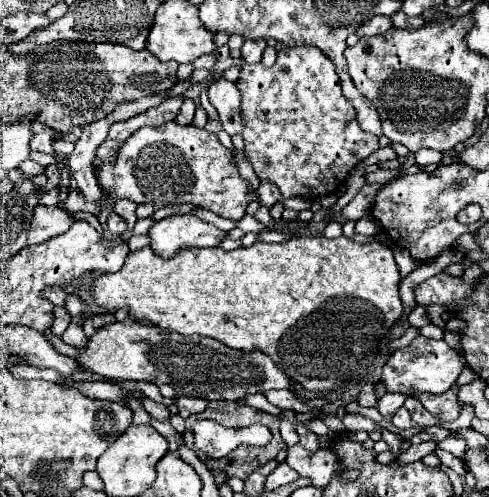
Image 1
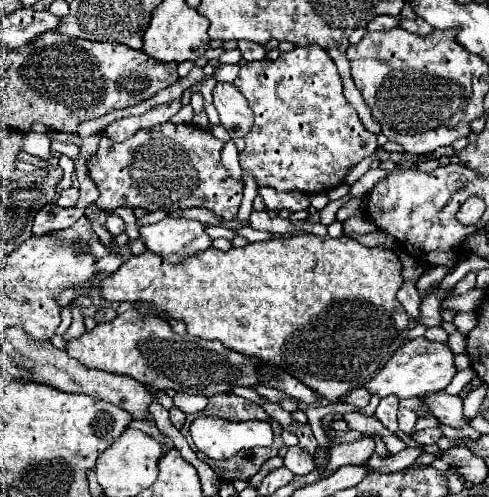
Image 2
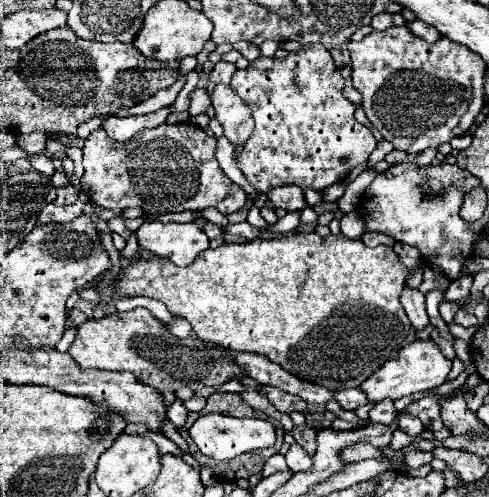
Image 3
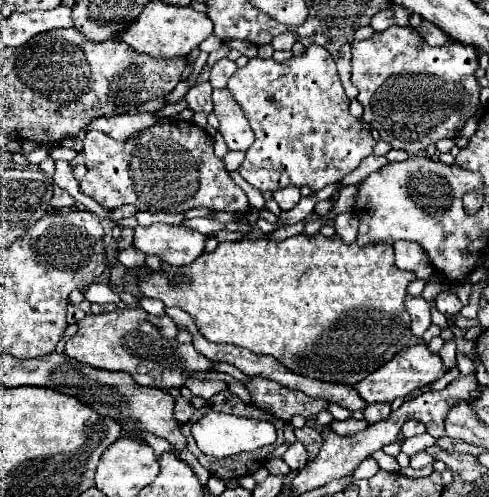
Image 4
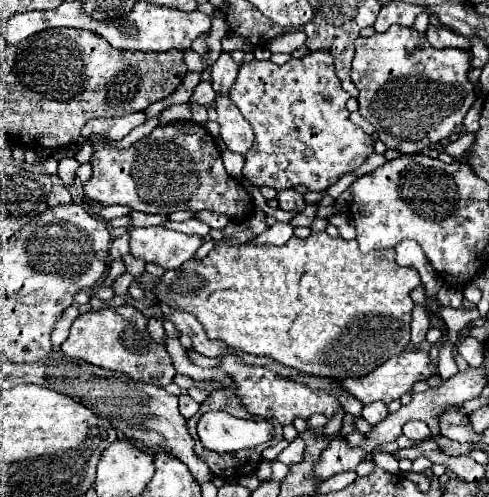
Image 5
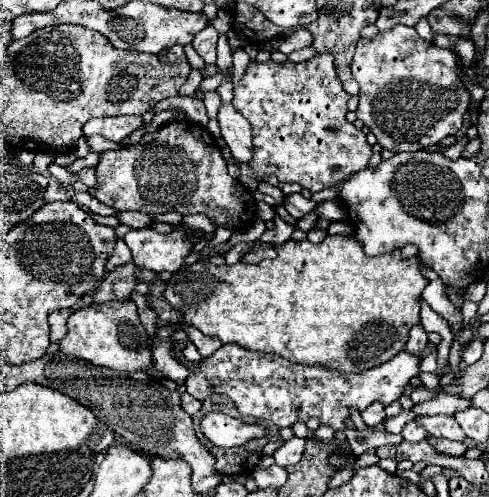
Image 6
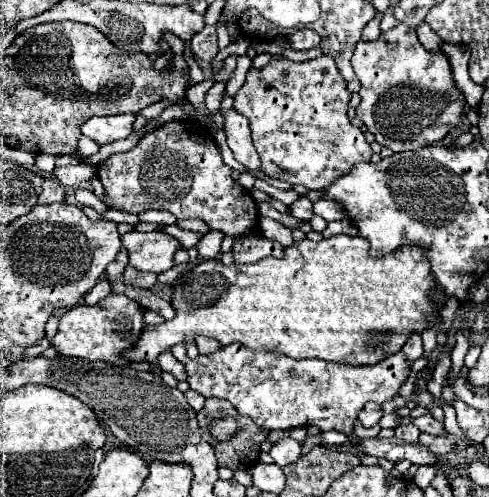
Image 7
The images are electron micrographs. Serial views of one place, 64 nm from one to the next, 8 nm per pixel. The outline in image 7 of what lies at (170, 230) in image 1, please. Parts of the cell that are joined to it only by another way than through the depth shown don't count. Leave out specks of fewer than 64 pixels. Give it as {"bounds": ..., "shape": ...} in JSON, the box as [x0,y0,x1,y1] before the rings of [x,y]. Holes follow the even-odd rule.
{"bounds":[122,232,182,274],"shape":[[[128,232],[122,236],[122,244],[130,254],[130,266],[160,274],[174,266],[174,254],[182,244],[164,232]]]}

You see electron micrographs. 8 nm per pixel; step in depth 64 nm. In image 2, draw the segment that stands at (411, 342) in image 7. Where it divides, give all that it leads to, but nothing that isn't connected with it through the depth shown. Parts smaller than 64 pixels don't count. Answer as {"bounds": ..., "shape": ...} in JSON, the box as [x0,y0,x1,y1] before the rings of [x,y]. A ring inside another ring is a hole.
{"bounds":[398,280,420,318],"shape":[[[406,280],[402,284],[402,288],[398,290],[398,300],[400,304],[404,306],[404,310],[408,312],[410,318],[418,318],[418,308],[420,308],[420,296],[418,296],[418,290],[416,290],[416,280]]]}

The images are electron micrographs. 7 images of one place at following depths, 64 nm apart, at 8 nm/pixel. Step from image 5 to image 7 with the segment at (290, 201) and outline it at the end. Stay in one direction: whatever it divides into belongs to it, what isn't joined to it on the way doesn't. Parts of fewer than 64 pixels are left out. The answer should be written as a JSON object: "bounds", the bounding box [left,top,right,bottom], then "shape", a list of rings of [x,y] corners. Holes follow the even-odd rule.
{"bounds":[288,196,314,220],"shape":[[[306,196],[298,198],[296,202],[292,202],[292,204],[288,206],[288,210],[290,210],[290,214],[292,214],[294,218],[300,218],[300,220],[310,220],[310,218],[314,216],[314,212],[312,212],[312,202],[310,202]]]}

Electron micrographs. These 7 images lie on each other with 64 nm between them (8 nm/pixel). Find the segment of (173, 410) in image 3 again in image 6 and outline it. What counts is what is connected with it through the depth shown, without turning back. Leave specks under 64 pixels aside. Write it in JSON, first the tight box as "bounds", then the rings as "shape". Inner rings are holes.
{"bounds":[180,392,202,416],"shape":[[[184,392],[182,396],[180,396],[180,404],[182,404],[182,408],[184,408],[184,412],[186,414],[190,414],[190,416],[194,416],[196,412],[200,412],[200,408],[202,408],[202,402],[200,400],[196,400],[196,398],[192,398],[188,392]]]}

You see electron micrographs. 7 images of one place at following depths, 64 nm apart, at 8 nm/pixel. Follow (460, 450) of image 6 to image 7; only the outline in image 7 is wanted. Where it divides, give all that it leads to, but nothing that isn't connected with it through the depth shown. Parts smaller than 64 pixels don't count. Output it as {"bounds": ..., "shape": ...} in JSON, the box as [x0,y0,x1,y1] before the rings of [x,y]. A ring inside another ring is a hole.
{"bounds":[420,434,456,454],"shape":[[[420,434],[420,444],[430,448],[434,454],[448,454],[456,450],[456,442],[448,436],[430,436],[430,434]]]}

